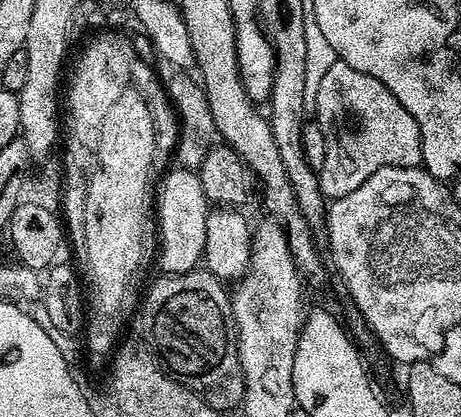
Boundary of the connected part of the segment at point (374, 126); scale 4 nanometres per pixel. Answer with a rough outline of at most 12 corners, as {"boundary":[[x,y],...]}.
{"boundary":[[337,61],[318,84],[325,199],[423,163],[418,124]]}

